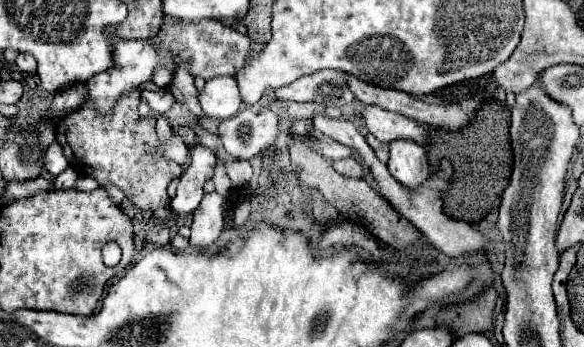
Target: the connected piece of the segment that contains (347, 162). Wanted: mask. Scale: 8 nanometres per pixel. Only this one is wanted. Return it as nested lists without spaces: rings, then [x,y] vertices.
[[[345,158],[345,160],[335,160],[335,170],[345,176],[345,178],[365,178],[365,166],[361,166],[359,160],[355,158]]]

